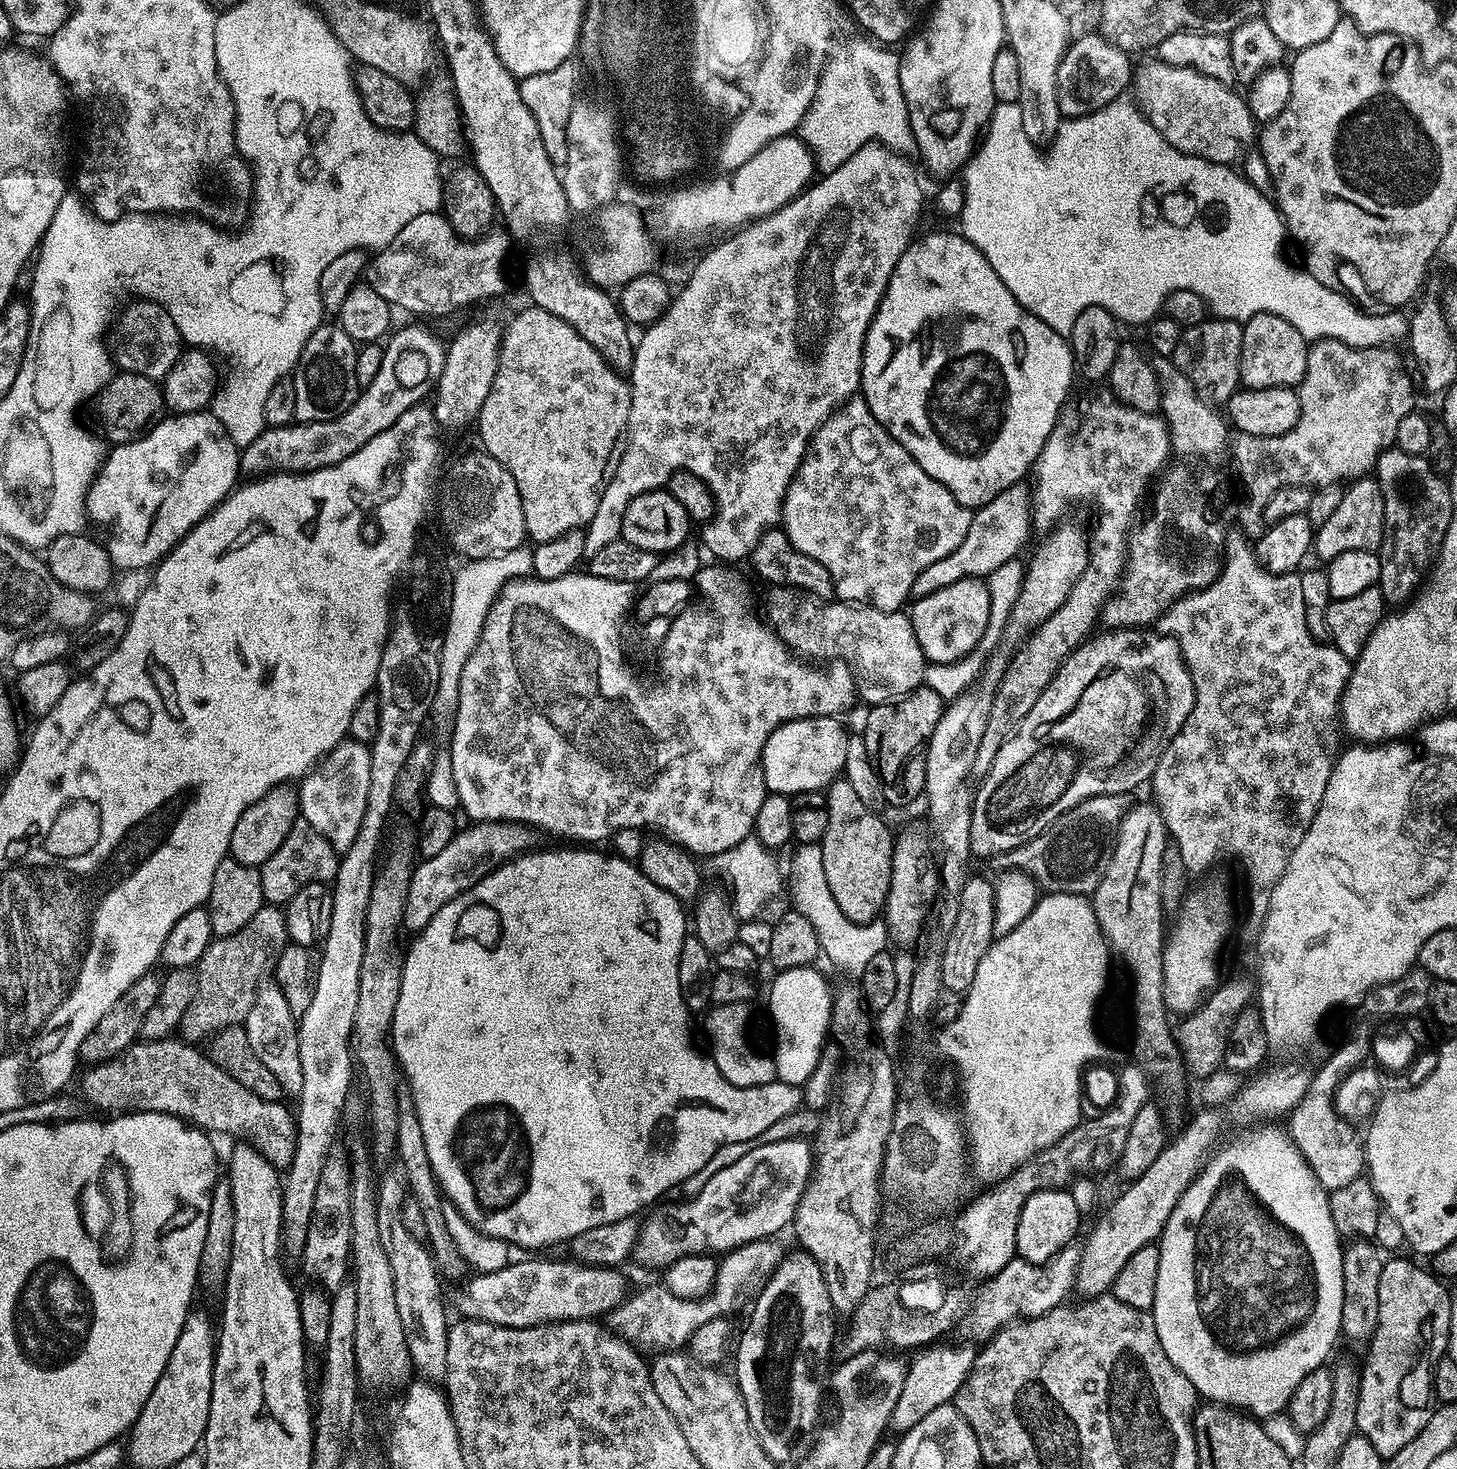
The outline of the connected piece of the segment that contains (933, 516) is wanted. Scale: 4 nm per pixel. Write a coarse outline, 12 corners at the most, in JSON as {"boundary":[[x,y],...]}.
{"boundary":[[853,398],[782,531],[837,601],[898,612],[973,509]]}

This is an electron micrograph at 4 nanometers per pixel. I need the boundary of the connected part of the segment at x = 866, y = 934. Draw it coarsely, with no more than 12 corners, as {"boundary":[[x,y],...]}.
{"boundary":[[797,845],[791,905],[823,957],[858,978],[887,949],[878,918],[846,918],[827,885],[820,845]]}

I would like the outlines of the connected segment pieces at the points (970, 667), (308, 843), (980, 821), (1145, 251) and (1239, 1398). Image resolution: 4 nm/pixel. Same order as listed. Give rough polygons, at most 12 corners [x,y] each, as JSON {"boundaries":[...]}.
{"boundaries":[[[1019,559],[986,577],[990,618],[974,650],[953,664],[928,664],[923,687],[945,702],[964,695],[1005,639],[1020,597]],[[296,819],[259,865],[265,901],[284,906],[335,881],[340,859]],[[1173,636],[1085,640],[972,797],[972,856],[1151,781],[1194,706]],[[1137,101],[1043,152],[997,103],[959,231],[1061,334],[1194,290],[1309,342],[1403,341],[1284,261],[1279,208]],[[1285,1133],[1221,1147],[1151,1310],[1205,1401],[1283,1413],[1342,1336],[1342,1238]]]}

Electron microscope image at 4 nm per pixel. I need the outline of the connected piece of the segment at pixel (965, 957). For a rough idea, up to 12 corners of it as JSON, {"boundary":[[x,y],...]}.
{"boundary":[[973,875],[940,952],[949,993],[967,993],[994,939],[995,883]]}

